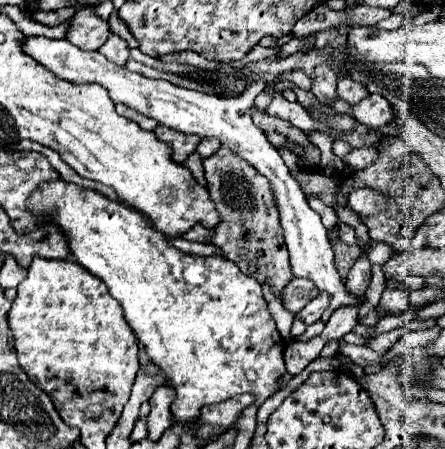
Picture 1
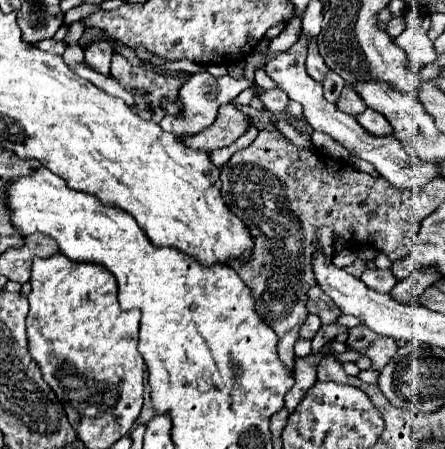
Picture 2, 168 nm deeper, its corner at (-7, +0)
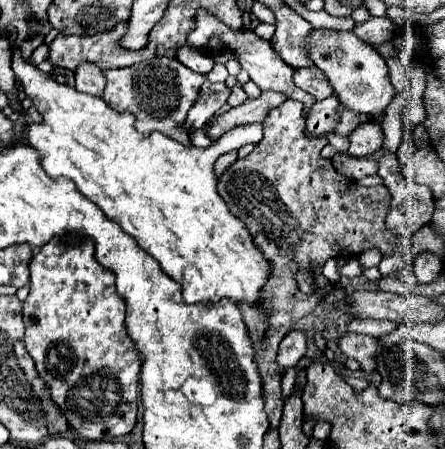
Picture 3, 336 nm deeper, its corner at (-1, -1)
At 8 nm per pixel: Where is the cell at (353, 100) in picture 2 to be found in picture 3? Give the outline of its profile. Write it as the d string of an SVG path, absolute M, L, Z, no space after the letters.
M331 95L323 101L313 103L313 109L309 109L309 117L307 117L307 125L305 125L307 137L319 137L319 135L331 133L339 121L337 107L339 107L337 95Z

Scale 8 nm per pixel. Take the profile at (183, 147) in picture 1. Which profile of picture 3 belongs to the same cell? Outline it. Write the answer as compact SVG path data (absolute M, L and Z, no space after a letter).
M261 93L257 99L245 99L241 105L229 109L227 113L223 113L221 117L217 117L207 133L213 141L217 141L223 133L231 131L233 127L239 127L239 125L247 125L247 123L261 123L267 113L271 109L275 109L277 105L281 105L283 101L287 101L287 97L283 93Z

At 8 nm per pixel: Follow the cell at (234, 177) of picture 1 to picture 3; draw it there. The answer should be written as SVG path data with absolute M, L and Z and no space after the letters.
M301 101L281 103L269 113L269 117L265 117L263 127L267 131L263 141L219 177L217 189L229 211L245 221L257 249L271 263L271 275L263 287L261 301L253 307L241 303L239 309L253 341L269 427L277 429L283 409L281 377L277 375L279 365L275 363L279 341L297 319L317 307L313 295L299 291L297 281L293 279L295 271L309 265L321 271L329 257L357 257L371 247L389 255L395 249L397 239L385 229L385 215L391 201L385 185L361 187L357 181L339 175L331 161L321 157L327 139L305 139Z

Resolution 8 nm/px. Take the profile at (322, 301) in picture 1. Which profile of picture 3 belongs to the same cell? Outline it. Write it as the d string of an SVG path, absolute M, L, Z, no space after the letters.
M291 331L283 337L275 361L277 361L277 365L287 369L287 367L297 365L297 361L303 355L305 355L305 335L303 335L303 331Z

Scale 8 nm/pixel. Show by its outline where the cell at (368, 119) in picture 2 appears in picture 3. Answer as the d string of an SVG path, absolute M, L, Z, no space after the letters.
M369 121L359 125L359 129L355 129L349 135L351 147L347 149L349 157L359 157L359 159L371 159L373 153L381 147L383 143L383 129L381 125Z

